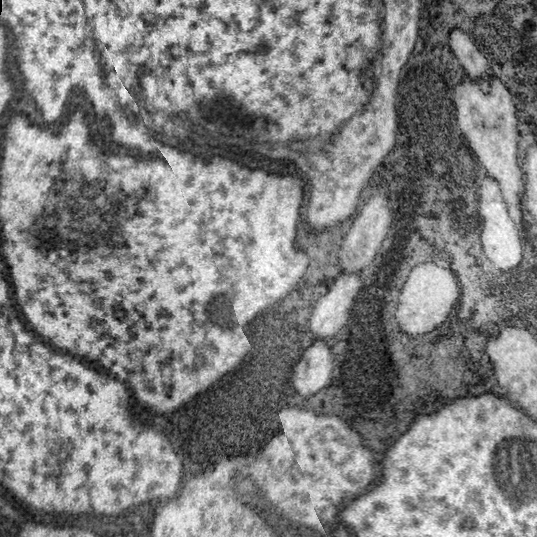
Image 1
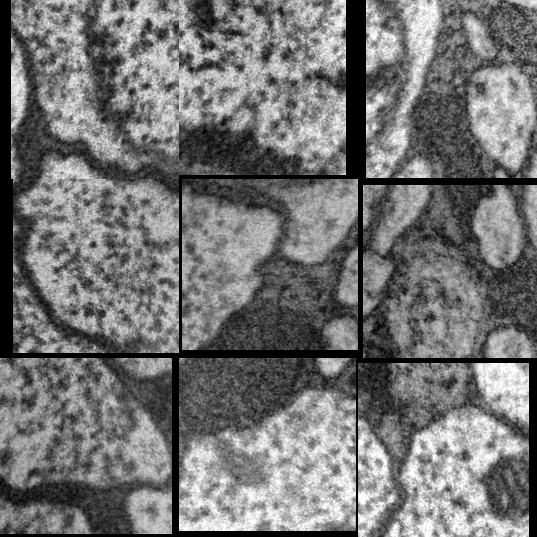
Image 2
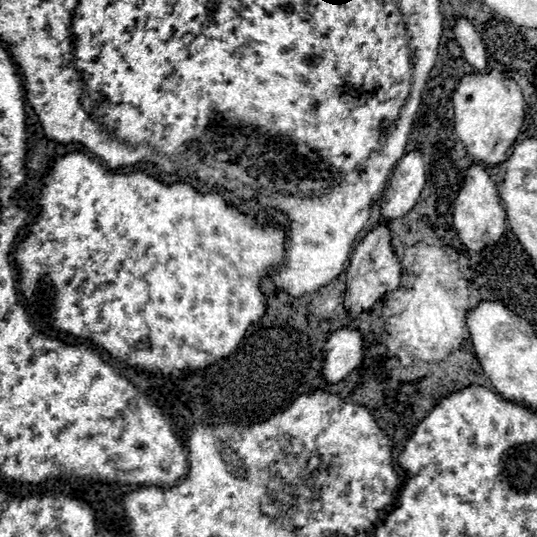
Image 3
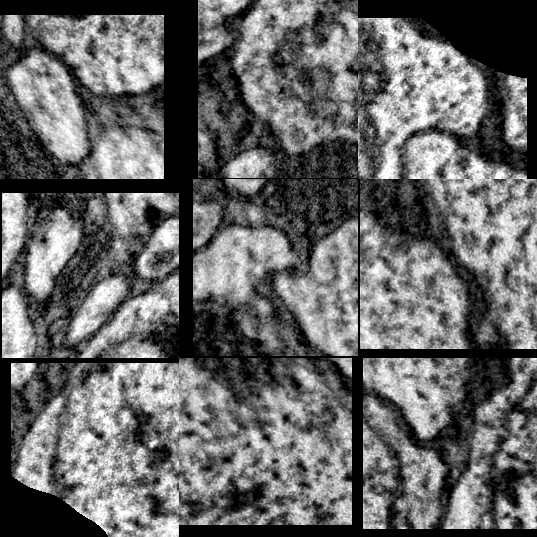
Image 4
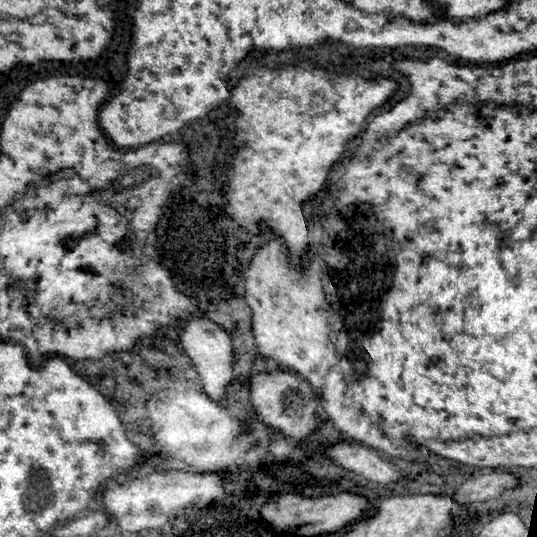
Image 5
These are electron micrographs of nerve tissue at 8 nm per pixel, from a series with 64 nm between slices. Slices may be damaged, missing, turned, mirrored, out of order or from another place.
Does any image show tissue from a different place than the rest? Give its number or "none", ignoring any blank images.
none

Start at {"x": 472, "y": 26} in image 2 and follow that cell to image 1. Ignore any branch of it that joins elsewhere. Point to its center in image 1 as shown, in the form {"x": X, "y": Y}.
{"x": 470, "y": 59}

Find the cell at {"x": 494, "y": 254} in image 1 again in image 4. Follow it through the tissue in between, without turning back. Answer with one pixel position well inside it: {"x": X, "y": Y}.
{"x": 55, "y": 236}

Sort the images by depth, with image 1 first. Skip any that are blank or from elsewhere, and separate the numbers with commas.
1, 2, 3, 4, 5

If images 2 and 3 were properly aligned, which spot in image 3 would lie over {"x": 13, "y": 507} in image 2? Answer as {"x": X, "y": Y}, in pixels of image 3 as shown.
{"x": 14, "y": 508}

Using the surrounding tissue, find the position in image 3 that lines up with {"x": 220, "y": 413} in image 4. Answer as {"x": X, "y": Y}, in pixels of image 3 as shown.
{"x": 246, "y": 99}

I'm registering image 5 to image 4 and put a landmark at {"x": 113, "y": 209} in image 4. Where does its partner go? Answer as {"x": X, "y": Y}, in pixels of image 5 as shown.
{"x": 245, "y": 463}

